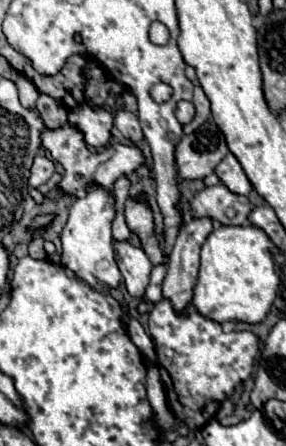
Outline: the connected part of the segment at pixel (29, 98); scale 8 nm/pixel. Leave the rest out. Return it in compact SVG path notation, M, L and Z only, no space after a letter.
M21 75L17 79L17 89L19 89L19 99L21 99L21 105L27 107L27 109L35 109L35 101L39 97L39 91Z

